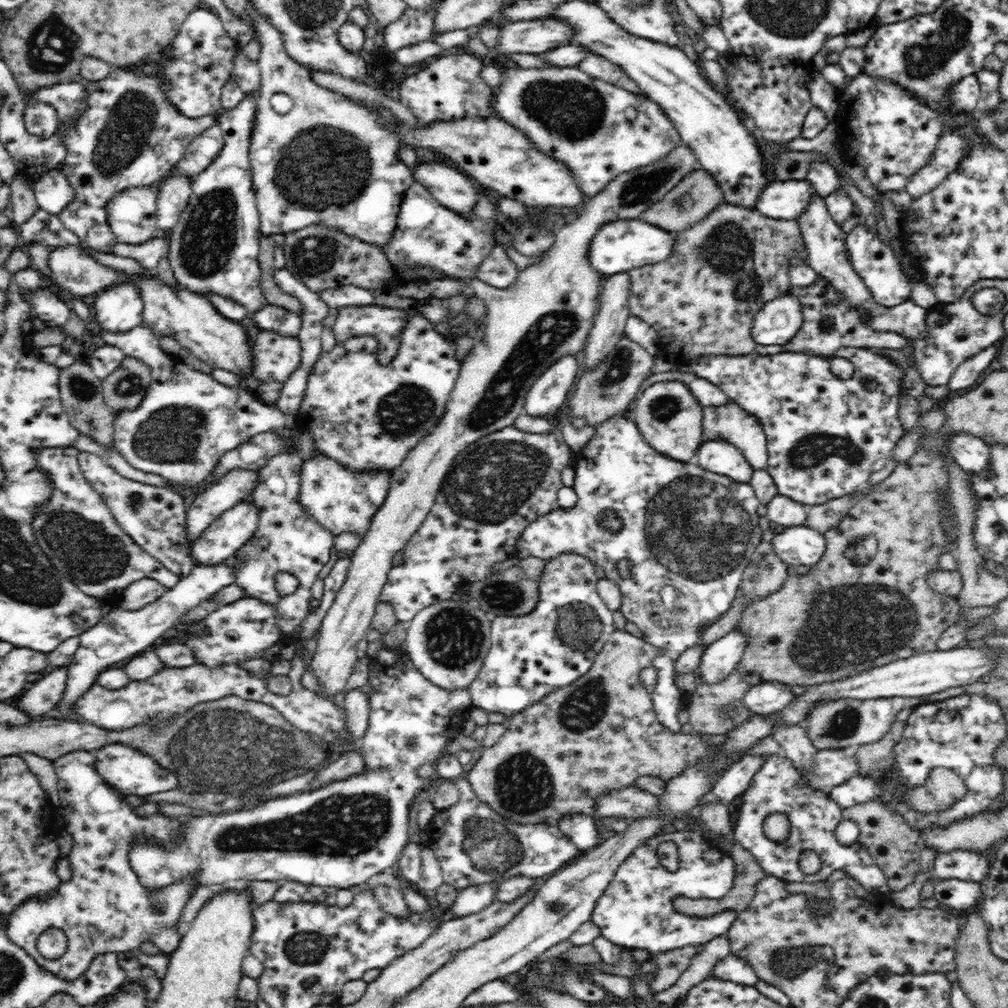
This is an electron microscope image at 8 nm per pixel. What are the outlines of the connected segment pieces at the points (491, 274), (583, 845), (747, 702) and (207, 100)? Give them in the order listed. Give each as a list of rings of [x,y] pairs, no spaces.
[[[496,244],[490,254],[482,260],[476,278],[490,284],[494,288],[510,288],[518,280],[518,270],[514,261],[506,255],[506,251],[500,244]]]
[[[567,812],[555,824],[581,851],[598,846],[598,831],[594,822],[596,817],[583,812]]]
[[[766,682],[751,685],[744,694],[742,703],[746,709],[758,714],[768,714],[784,708],[793,693],[789,685],[780,682]]]
[[[194,10],[188,14],[168,50],[144,60],[140,66],[128,66],[142,77],[154,77],[161,82],[165,98],[182,116],[200,118],[216,116],[223,110],[221,94],[231,79],[234,56],[240,47],[224,29],[222,20],[209,10]]]

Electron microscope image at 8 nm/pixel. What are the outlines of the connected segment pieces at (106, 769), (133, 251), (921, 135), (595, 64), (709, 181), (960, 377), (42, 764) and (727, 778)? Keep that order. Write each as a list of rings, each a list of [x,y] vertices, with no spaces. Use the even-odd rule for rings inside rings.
[[[112,743],[93,750],[90,754],[95,756],[95,767],[105,784],[120,791],[124,796],[134,794],[134,796],[145,797],[180,787],[174,774],[170,774],[169,770],[161,767],[150,755],[134,747]]]
[[[158,235],[142,244],[116,243],[112,253],[124,258],[133,258],[146,269],[155,269],[161,258],[167,257],[169,241]]]
[[[865,73],[858,74],[854,80],[844,88],[844,96],[839,98],[840,120],[856,120],[856,122],[835,122],[840,134],[837,136],[838,147],[842,148],[841,156],[846,160],[852,158],[858,166],[864,168],[866,178],[874,184],[877,192],[900,192],[905,190],[908,181],[914,177],[920,169],[926,168],[935,158],[935,150],[939,146],[940,137],[947,132],[944,127],[946,113],[930,109],[926,103],[922,103],[918,97],[914,97],[908,90],[903,90],[891,80],[879,78]]]
[[[587,52],[587,57],[582,59],[577,66],[585,74],[593,78],[602,79],[604,82],[614,83],[632,93],[641,92],[640,87],[625,74],[620,65],[613,65],[606,61],[604,57]]]
[[[694,169],[689,172],[669,193],[666,193],[662,200],[653,204],[646,212],[642,213],[640,218],[646,223],[653,226],[663,228],[665,231],[675,233],[677,230],[686,230],[693,226],[696,222],[700,222],[709,216],[722,200],[722,189],[718,185],[718,181],[712,177],[710,171],[702,169]]]
[[[999,344],[990,345],[978,354],[967,358],[954,370],[948,382],[949,392],[964,390],[975,384],[976,380],[984,374],[984,370],[992,364],[992,360],[998,357]]]
[[[30,753],[18,754],[17,756],[20,756],[26,769],[38,777],[41,787],[44,789],[53,807],[59,807],[61,804],[59,782],[58,775],[56,775],[56,771],[54,770],[53,761]]]
[[[766,755],[742,756],[739,761],[728,767],[717,777],[711,788],[712,796],[716,802],[724,805],[732,805],[732,800],[742,795],[748,788],[753,774],[759,769],[761,763],[765,761]]]

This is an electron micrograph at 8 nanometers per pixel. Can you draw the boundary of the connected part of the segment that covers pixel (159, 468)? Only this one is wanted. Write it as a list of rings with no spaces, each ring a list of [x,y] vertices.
[[[138,325],[134,328],[128,330],[127,333],[108,333],[104,330],[100,330],[100,336],[104,339],[106,345],[114,345],[120,347],[120,350],[124,351],[124,355],[127,357],[136,357],[142,360],[142,362],[148,363],[151,366],[151,378],[150,386],[142,398],[142,402],[134,409],[123,409],[122,412],[116,412],[114,420],[114,449],[129,463],[129,466],[136,468],[137,470],[142,470],[142,472],[147,472],[150,474],[157,474],[171,482],[171,486],[168,487],[170,490],[180,494],[180,490],[192,490],[193,488],[199,488],[200,484],[206,480],[206,477],[218,466],[220,458],[231,450],[235,450],[239,445],[250,441],[252,437],[256,434],[261,434],[265,432],[272,432],[273,429],[297,429],[297,419],[288,417],[287,414],[281,413],[275,405],[266,405],[262,400],[260,400],[251,391],[251,388],[243,383],[241,386],[226,386],[218,381],[216,381],[211,375],[204,372],[191,369],[184,362],[180,361],[179,357],[172,354],[169,355],[167,351],[162,349],[159,344],[159,337],[156,337],[146,325]]]

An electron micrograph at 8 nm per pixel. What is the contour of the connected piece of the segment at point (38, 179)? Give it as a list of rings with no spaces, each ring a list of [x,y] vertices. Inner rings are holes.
[[[58,169],[37,173],[32,188],[40,208],[50,214],[59,215],[74,198],[66,175]]]

